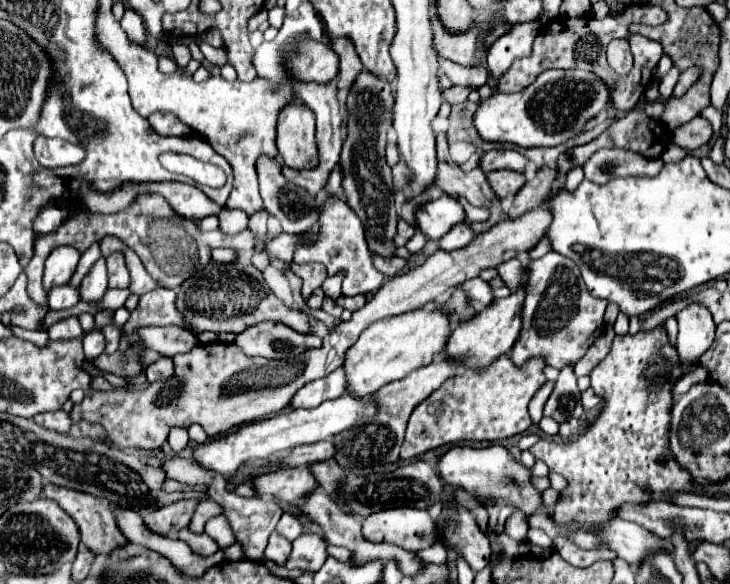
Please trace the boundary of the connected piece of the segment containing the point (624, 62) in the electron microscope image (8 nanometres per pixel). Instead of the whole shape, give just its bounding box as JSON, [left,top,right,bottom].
[606,38,633,76]

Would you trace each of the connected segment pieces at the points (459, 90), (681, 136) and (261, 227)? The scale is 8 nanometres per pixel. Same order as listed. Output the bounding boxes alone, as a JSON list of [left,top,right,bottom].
[[444,86,474,104],[668,118,712,152],[250,210,268,236]]

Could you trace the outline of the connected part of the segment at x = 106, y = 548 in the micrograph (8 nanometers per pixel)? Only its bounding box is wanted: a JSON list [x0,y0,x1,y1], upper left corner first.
[44,486,128,556]

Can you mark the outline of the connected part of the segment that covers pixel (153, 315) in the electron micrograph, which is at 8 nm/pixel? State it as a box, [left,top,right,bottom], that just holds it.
[102,288,190,354]

